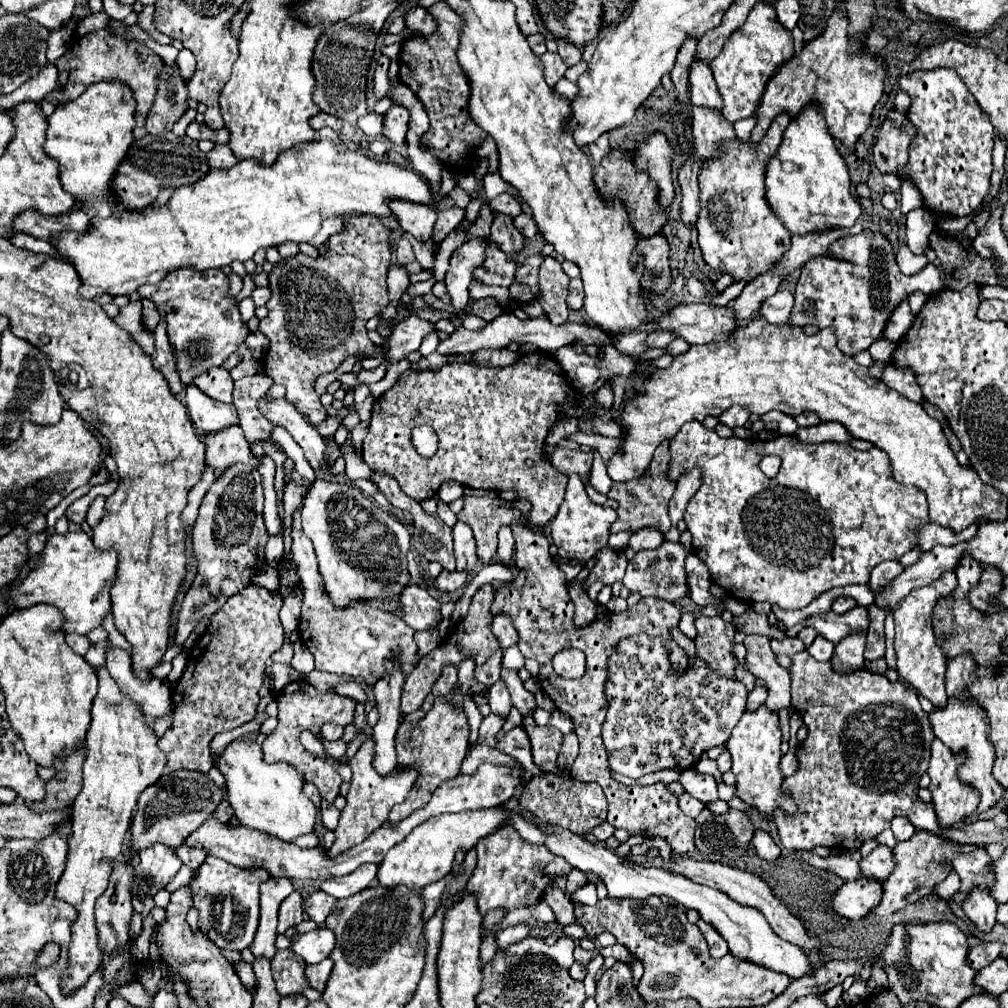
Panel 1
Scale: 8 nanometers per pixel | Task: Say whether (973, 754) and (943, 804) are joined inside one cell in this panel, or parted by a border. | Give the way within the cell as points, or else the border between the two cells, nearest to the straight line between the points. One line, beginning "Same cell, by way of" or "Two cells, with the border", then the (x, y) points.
Two cells, with the border (946, 746), (954, 752), (955, 756), (962, 756), (961, 765), (959, 770), (957, 770), (960, 783), (968, 787), (972, 786), (979, 793), (980, 798)

